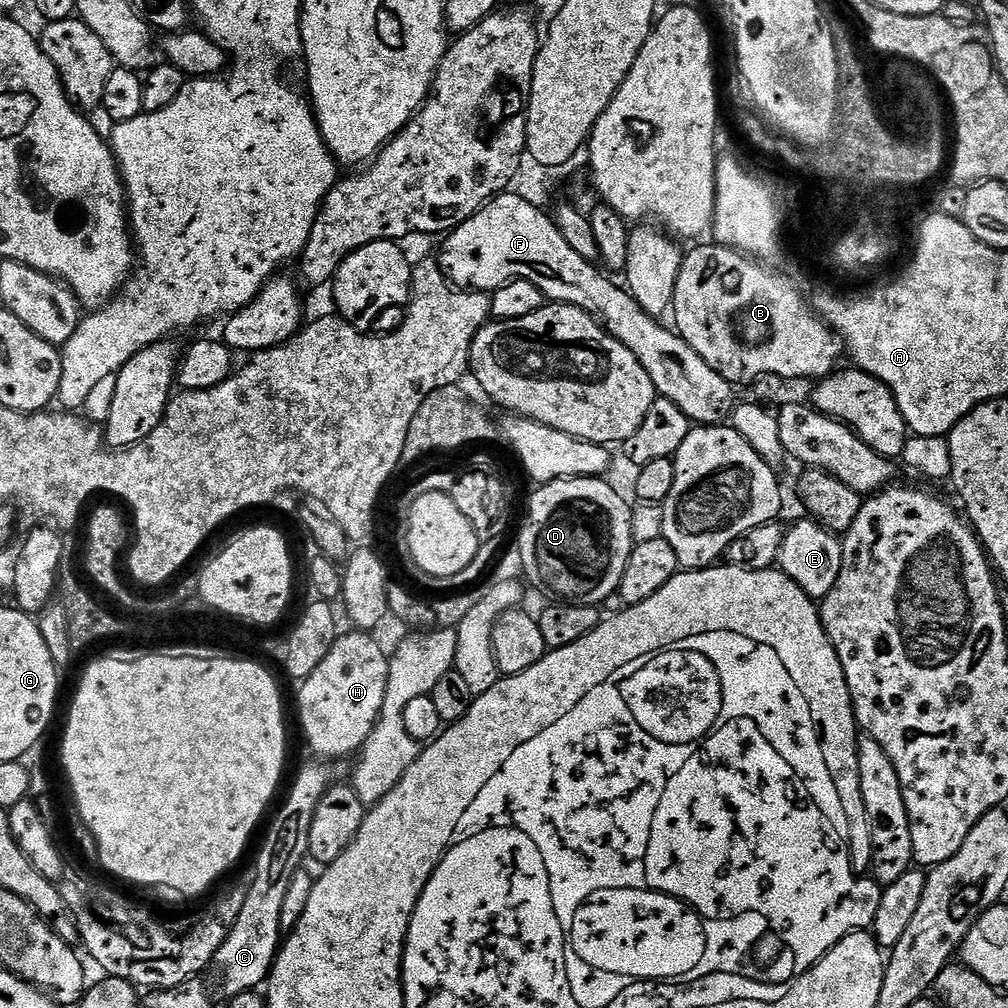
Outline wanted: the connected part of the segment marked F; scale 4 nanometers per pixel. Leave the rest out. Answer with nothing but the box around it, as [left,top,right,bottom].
[438,192,733,426]

